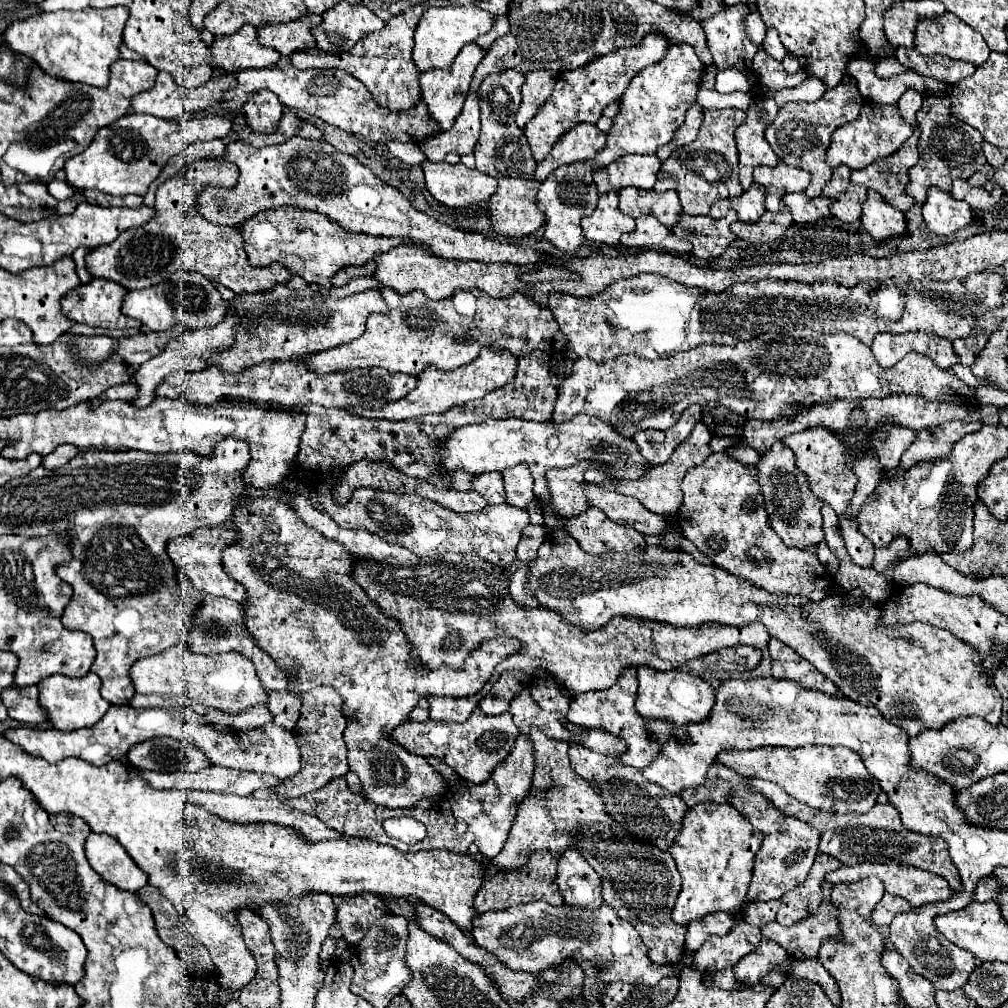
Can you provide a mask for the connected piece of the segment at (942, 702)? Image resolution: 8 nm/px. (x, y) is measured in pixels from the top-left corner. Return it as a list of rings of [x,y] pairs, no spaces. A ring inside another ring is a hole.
[[[564,527],[552,531],[552,541],[544,541],[538,551],[536,567],[528,577],[528,589],[532,589],[540,601],[540,605],[560,613],[568,623],[584,629],[596,631],[606,625],[616,615],[640,617],[660,623],[670,623],[676,627],[698,627],[710,621],[720,621],[724,625],[746,625],[752,621],[760,621],[770,637],[776,637],[784,645],[792,647],[800,657],[810,661],[820,673],[834,681],[834,685],[852,701],[862,705],[874,705],[888,717],[888,721],[898,721],[898,725],[910,735],[918,735],[924,729],[942,729],[948,721],[968,715],[978,715],[988,723],[1000,721],[1002,697],[994,687],[990,673],[982,667],[982,657],[978,651],[958,639],[948,629],[932,627],[928,623],[894,623],[882,625],[882,609],[868,601],[866,597],[838,595],[826,597],[822,601],[810,601],[806,597],[778,597],[750,581],[744,581],[726,569],[716,565],[704,565],[692,559],[682,549],[666,549],[658,543],[658,539],[646,537],[646,547],[636,555],[622,553],[604,553],[590,555],[576,545],[568,537]]]

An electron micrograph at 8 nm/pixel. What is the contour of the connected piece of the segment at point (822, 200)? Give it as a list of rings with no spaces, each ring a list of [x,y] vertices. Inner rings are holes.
[[[788,193],[782,199],[796,223],[816,223],[820,219],[826,219],[830,215],[830,203],[832,199],[828,197],[816,197],[810,199],[806,193]]]

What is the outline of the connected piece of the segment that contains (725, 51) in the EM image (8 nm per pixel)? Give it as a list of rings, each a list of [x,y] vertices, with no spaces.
[[[732,5],[732,7],[724,7],[724,11],[720,11],[718,15],[712,15],[710,19],[700,21],[700,27],[706,33],[706,41],[708,41],[708,49],[714,57],[714,65],[718,69],[738,69],[744,73],[751,83],[757,83],[756,73],[752,71],[752,57],[754,53],[760,49],[760,45],[756,45],[748,35],[746,35],[746,25],[744,25],[744,17],[750,13],[748,5]]]

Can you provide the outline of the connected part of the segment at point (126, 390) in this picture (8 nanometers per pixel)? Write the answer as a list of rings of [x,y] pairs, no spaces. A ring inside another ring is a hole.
[[[122,383],[122,385],[114,385],[110,387],[108,391],[104,391],[100,397],[92,399],[92,405],[98,407],[102,401],[106,399],[124,399],[124,401],[134,401],[136,399],[136,393],[138,393],[138,385],[134,383]]]

